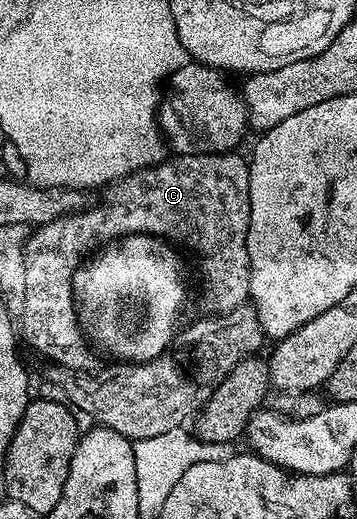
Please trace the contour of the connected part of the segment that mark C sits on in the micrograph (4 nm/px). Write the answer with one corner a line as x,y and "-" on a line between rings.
238,152
230,153
180,153
170,159
164,159
158,165
147,169
138,169
119,180
111,182
102,190
103,205
84,207
78,213
68,217
58,217
49,223
38,226
28,236
24,247
26,270
25,304
22,306
21,337
28,341
37,352
51,363
58,363
78,369
88,368
87,360
91,353
89,342
81,328
77,316
77,302
71,288
71,279
80,268
82,253
90,254
96,247
127,237
131,233
152,233
155,237
176,239
178,244
195,256
195,265
199,268
199,301
203,304
203,313
218,315
228,313
244,304
251,296
251,264
247,254
247,236
249,235
249,171
250,164
239,158

